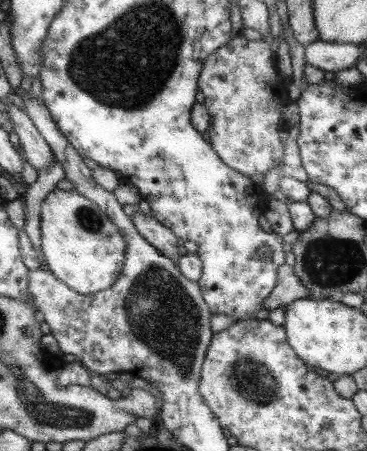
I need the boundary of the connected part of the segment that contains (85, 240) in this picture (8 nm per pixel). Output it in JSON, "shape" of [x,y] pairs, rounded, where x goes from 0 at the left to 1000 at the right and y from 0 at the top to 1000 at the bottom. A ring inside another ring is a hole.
{"shape":[[[150,417],[109,457],[109,557],[123,596],[180,636],[226,656],[311,630],[338,585],[343,539],[327,512],[256,450],[202,421]]]}

